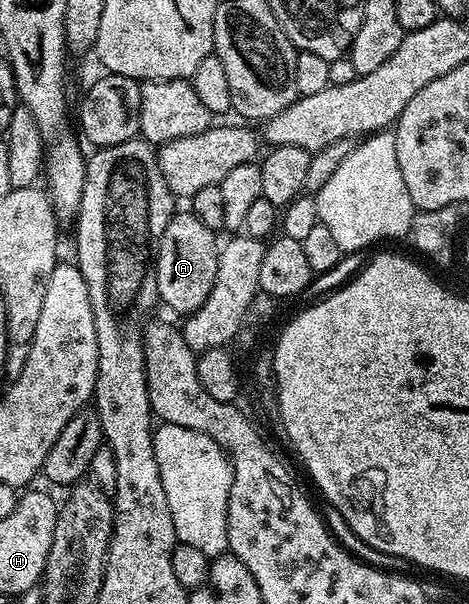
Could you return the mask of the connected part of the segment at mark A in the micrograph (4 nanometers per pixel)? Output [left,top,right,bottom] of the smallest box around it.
[155,211,220,315]

